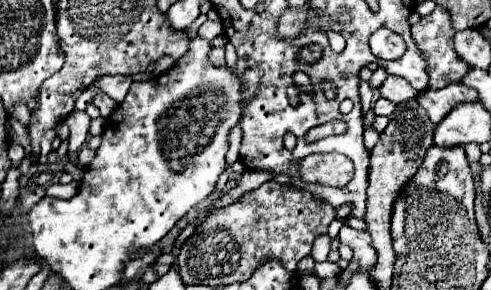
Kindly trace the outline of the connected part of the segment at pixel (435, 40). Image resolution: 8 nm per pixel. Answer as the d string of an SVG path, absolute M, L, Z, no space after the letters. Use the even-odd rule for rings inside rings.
M437 6L429 16L423 16L419 20L419 24L411 26L411 36L427 62L431 90L439 90L453 82L461 82L461 78L471 70L469 64L465 64L465 62L461 62L461 58L457 58L457 52L453 50L453 34L455 34L455 30L451 26L451 18L441 6Z

